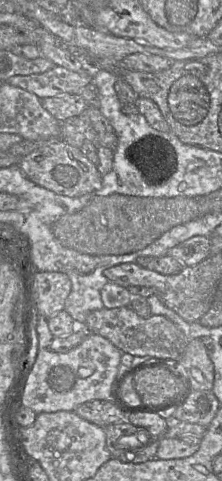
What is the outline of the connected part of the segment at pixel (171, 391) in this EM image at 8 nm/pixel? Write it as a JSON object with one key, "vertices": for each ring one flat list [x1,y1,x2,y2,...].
{"vertices":[[150,366,134,376,134,387,144,405,161,405,173,399,182,384,166,368]]}

